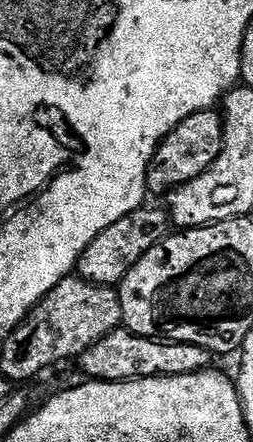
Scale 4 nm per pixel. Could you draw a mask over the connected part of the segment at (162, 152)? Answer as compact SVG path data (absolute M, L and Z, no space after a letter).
M204 109L202 113L183 119L183 123L176 125L155 151L147 167L146 190L150 194L168 195L191 179L203 175L215 163L215 159L219 159L224 138L225 123L220 112Z

